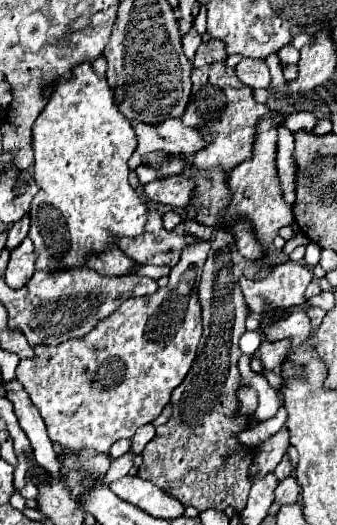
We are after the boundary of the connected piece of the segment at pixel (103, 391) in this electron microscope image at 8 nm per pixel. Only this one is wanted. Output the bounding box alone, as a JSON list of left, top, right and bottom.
[16,240,210,454]

